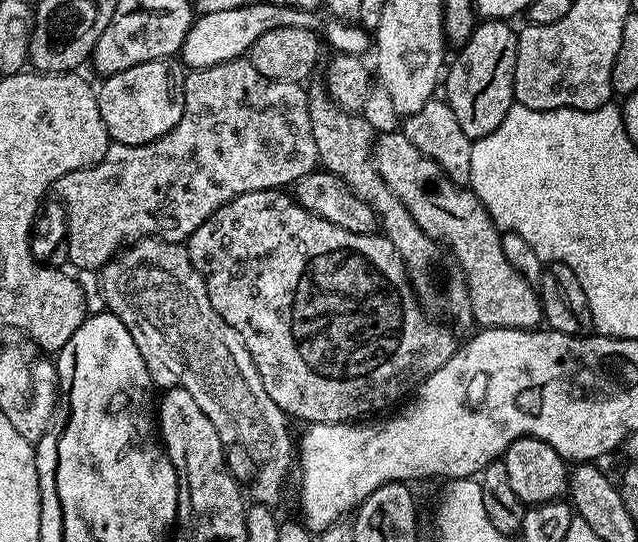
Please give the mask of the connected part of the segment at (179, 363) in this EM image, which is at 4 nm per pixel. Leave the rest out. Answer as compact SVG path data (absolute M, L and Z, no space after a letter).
M142 237L140 241L132 242L128 247L122 249L113 260L101 266L99 276L101 276L101 297L105 300L104 308L108 312L114 313L123 323L123 327L127 327L127 331L131 331L131 339L135 339L135 347L139 347L139 355L143 355L143 359L147 363L147 371L152 384L165 389L179 388L191 391L191 395L195 395L195 403L199 403L203 415L207 415L207 419L211 419L211 423L225 447L225 461L229 465L229 471L234 479L243 486L244 492L250 498L253 496L252 500L256 504L277 507L281 501L281 492L285 489L285 476L289 473L291 455L293 453L294 456L295 453L295 445L294 442L292 445L289 439L289 427L285 423L285 421L287 422L287 414L276 405L271 399L271 395L267 395L267 387L263 387L263 379L259 379L259 371L255 367L241 336L217 314L215 307L211 307L211 299L207 295L205 280L199 275L199 271L195 271L189 258L188 248L176 241L163 241L159 237Z

